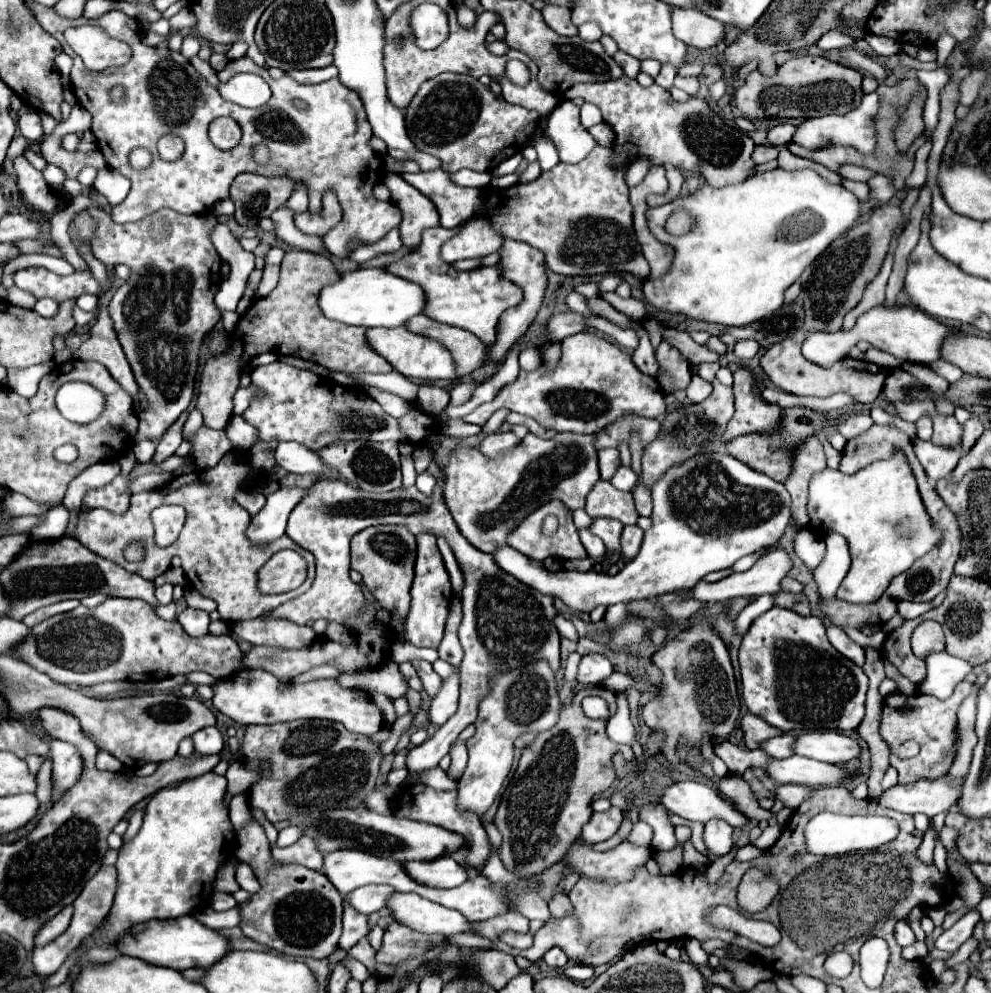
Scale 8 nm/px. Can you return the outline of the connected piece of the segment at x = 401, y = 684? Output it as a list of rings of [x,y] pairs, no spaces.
[[[389,662],[389,666],[373,668],[373,670],[363,670],[355,674],[341,674],[339,684],[345,688],[365,688],[367,692],[377,692],[377,694],[387,694],[387,698],[397,700],[407,692],[407,682],[399,674],[397,664]]]

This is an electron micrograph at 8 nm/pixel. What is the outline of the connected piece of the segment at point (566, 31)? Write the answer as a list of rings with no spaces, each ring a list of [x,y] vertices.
[[[545,6],[543,18],[551,30],[555,30],[561,36],[575,36],[577,28],[571,24],[571,10],[561,6]]]

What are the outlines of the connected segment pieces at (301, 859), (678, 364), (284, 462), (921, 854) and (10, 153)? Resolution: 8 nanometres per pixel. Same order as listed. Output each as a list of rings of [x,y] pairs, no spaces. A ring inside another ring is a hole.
[[[309,836],[299,838],[295,844],[287,848],[273,848],[273,862],[275,866],[285,866],[285,864],[299,864],[309,870],[321,870],[323,864],[323,854],[315,848],[315,842]]]
[[[661,342],[657,348],[657,360],[659,366],[669,372],[671,376],[671,384],[675,386],[675,390],[685,390],[691,382],[691,364],[679,354],[677,348],[669,346],[667,342]]]
[[[279,442],[277,448],[273,450],[273,458],[275,458],[277,466],[281,466],[293,474],[329,472],[329,466],[321,464],[321,460],[315,452],[307,450],[305,446],[297,444],[297,442]]]
[[[933,824],[929,826],[929,830],[923,836],[921,846],[917,848],[915,856],[923,862],[923,864],[931,864],[933,862],[933,840],[935,840],[935,832],[933,832]]]
[[[21,135],[18,137],[14,137],[7,150],[6,157],[9,159],[14,159],[15,157],[23,154],[25,146],[27,146],[29,143],[39,143],[40,141],[41,140],[37,142],[33,142],[33,141],[27,140],[25,137]]]

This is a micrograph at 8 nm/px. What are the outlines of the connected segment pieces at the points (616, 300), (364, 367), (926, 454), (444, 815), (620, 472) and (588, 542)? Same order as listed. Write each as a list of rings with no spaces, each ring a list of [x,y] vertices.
[[[609,292],[603,296],[615,310],[619,310],[621,314],[625,314],[627,318],[631,320],[641,320],[645,314],[647,314],[647,308],[645,308],[645,302],[643,300],[635,300],[635,298],[627,298],[623,300],[621,296],[617,296],[615,292]]]
[[[290,251],[285,254],[280,266],[279,285],[267,298],[255,300],[251,304],[251,308],[239,318],[231,338],[231,348],[221,358],[209,360],[203,368],[197,408],[203,414],[205,426],[213,430],[225,428],[233,412],[233,394],[239,388],[239,372],[253,356],[263,352],[299,356],[333,372],[347,374],[377,374],[393,370],[387,360],[369,348],[365,340],[365,328],[329,320],[319,310],[319,290],[327,286],[327,282],[335,280],[339,280],[339,274],[327,256],[306,251]]]
[[[915,438],[913,448],[915,448],[915,454],[917,454],[921,466],[925,468],[927,476],[931,478],[931,482],[951,474],[961,458],[961,454],[959,454],[961,444],[943,448],[943,446],[935,446],[933,442],[923,442],[923,440]]]
[[[425,788],[421,794],[417,794],[413,800],[413,806],[411,802],[405,806],[405,808],[399,808],[397,816],[405,816],[405,818],[413,818],[413,820],[419,820],[419,822],[431,822],[435,826],[443,826],[445,830],[451,830],[451,832],[457,832],[457,834],[463,834],[463,840],[465,840],[465,848],[467,848],[467,856],[465,856],[465,862],[467,862],[467,868],[475,868],[479,870],[481,866],[485,866],[485,862],[489,862],[491,854],[493,854],[493,844],[485,832],[485,828],[481,826],[481,820],[477,814],[467,814],[467,810],[459,810],[459,804],[455,802],[457,798],[457,792],[437,792],[433,788]]]
[[[623,464],[617,468],[615,476],[611,478],[611,484],[617,490],[625,490],[625,492],[631,492],[635,482],[637,482],[637,474],[631,470],[631,466],[623,466]]]
[[[585,528],[579,530],[579,536],[581,536],[581,542],[583,542],[583,546],[585,546],[585,550],[587,550],[587,556],[589,556],[589,560],[593,562],[593,566],[601,564],[601,558],[607,554],[603,540],[597,538],[597,536],[593,536],[593,534],[591,534],[589,530],[585,530]]]

